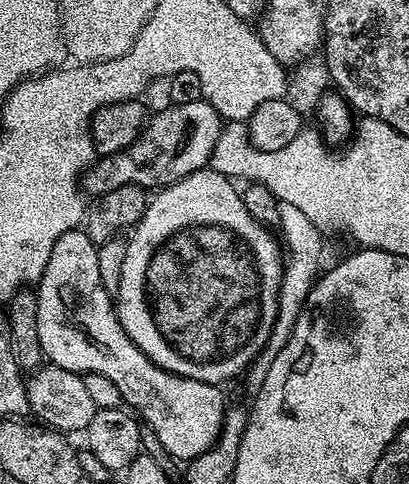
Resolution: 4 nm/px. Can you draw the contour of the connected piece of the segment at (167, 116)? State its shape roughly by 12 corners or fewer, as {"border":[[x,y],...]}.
{"border":[[203,99],[149,116],[101,156],[85,194],[159,191],[211,162],[220,112]]}

